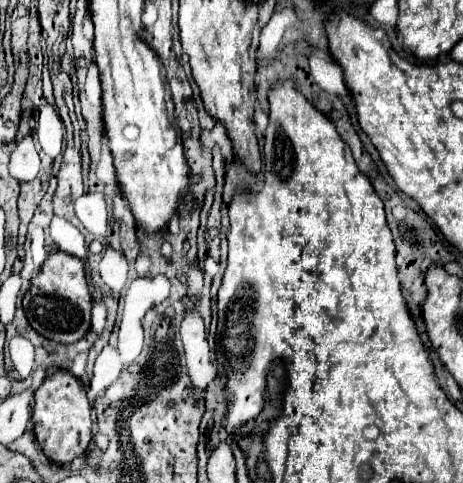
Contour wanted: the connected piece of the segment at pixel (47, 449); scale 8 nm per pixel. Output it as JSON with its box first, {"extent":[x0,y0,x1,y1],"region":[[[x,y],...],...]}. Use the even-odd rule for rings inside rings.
{"extent":[34,370,92,464],"region":[[[54,370],[44,378],[40,388],[34,392],[34,432],[42,452],[58,462],[70,464],[76,456],[86,454],[92,440],[92,410],[84,386],[68,370]]]}

